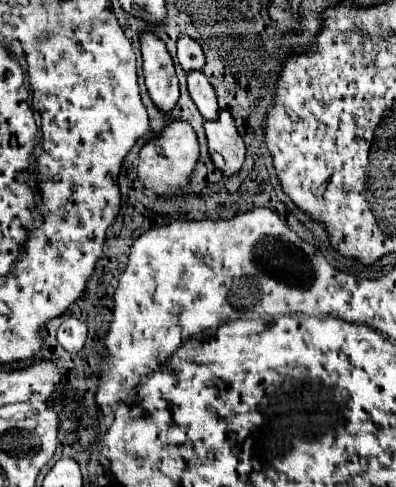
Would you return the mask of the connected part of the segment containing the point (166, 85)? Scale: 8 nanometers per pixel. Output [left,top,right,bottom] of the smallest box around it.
[141,34,179,112]

